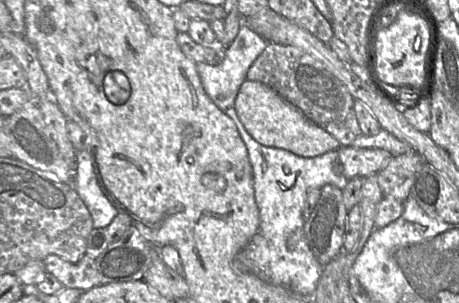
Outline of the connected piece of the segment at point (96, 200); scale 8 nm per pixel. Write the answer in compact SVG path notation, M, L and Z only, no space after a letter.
M76 151L76 159L77 168L73 186L91 214L93 227L106 227L119 211L98 180L92 151Z

